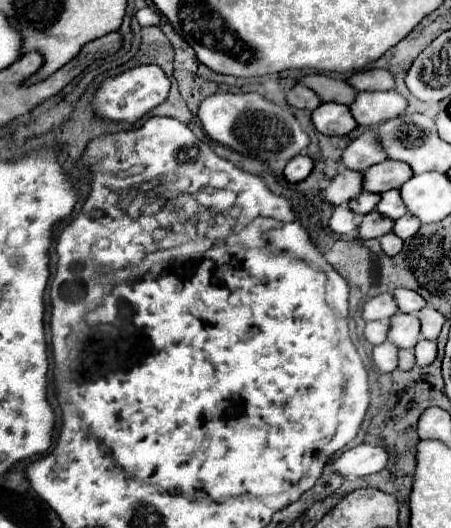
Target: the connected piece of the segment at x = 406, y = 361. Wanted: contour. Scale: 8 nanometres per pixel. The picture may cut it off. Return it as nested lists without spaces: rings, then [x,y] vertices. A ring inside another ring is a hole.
[[[399,350],[399,370],[411,370],[415,366],[413,350]]]

